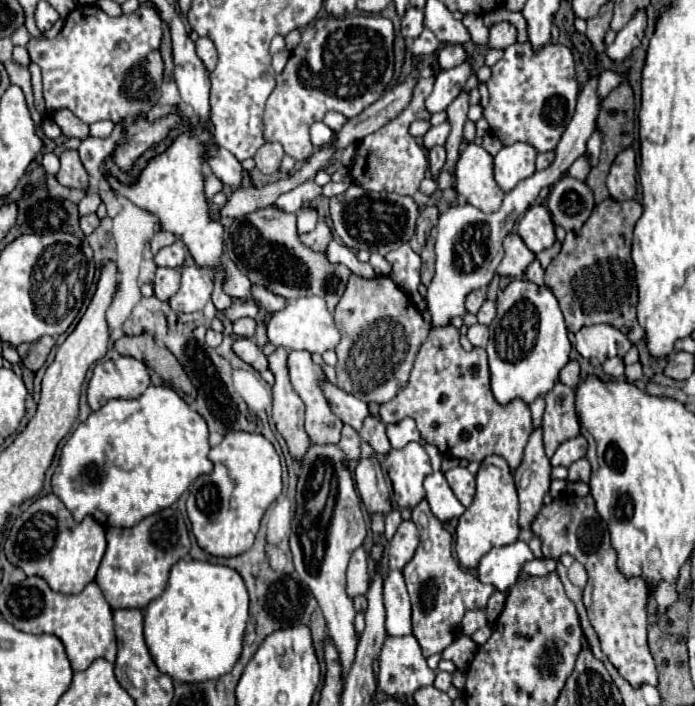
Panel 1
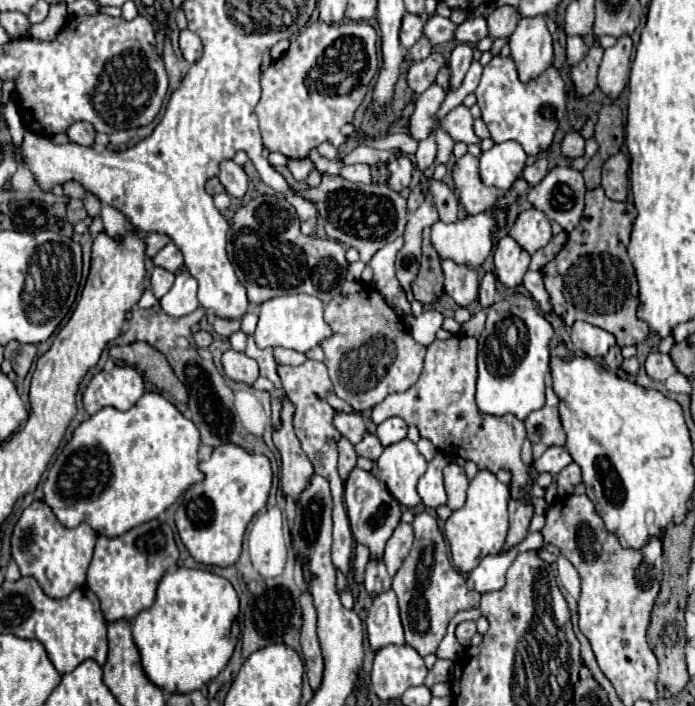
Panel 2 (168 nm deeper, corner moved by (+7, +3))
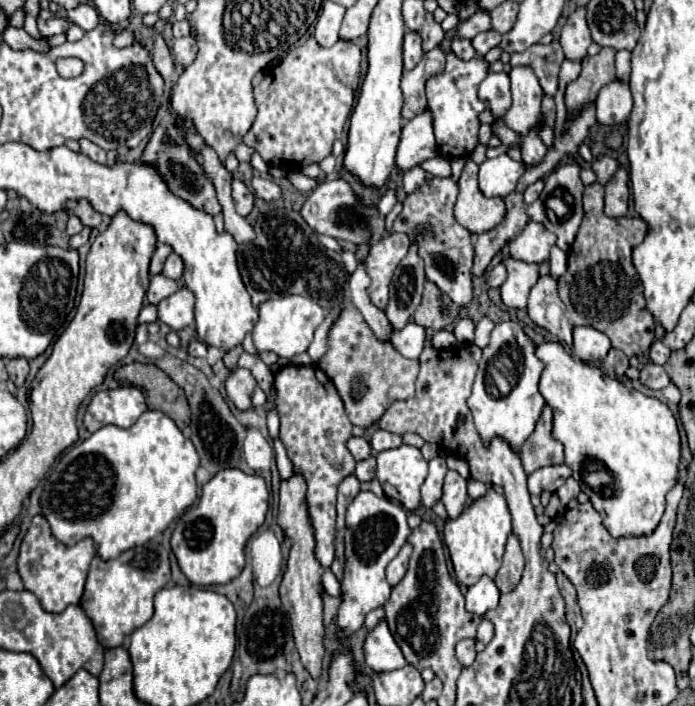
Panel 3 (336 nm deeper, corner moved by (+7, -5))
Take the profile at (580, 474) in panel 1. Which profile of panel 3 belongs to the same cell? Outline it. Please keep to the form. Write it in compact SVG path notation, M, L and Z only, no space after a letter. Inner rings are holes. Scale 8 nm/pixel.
M573 477L567 479L567 483L563 483L563 487L557 489L557 495L559 495L565 509L575 507L577 505L577 495L579 495L579 483Z

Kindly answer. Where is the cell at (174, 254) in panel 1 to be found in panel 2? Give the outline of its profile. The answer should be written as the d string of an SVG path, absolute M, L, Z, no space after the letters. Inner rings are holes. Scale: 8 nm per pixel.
M169 243L169 245L165 245L165 247L153 257L153 263L155 263L157 267L163 267L163 269L175 273L175 271L179 271L179 269L183 267L183 255L181 255L181 251L175 247L175 243Z

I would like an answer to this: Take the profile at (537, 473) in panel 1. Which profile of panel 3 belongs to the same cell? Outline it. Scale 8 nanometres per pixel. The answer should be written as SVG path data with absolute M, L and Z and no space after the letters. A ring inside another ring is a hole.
M515 533L509 535L507 539L507 547L505 547L505 555L503 555L503 565L497 571L495 583L499 587L501 593L507 593L511 589L515 589L515 585L519 583L523 573L523 553L521 553L521 543L517 539Z

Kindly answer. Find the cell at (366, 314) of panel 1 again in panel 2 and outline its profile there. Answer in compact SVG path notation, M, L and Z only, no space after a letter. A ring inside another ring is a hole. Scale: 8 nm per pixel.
M345 281L341 293L325 307L325 321L333 335L321 343L325 353L323 363L329 369L335 395L345 399L353 409L373 409L393 389L395 393L407 391L419 379L427 349L409 335L403 319L371 283Z

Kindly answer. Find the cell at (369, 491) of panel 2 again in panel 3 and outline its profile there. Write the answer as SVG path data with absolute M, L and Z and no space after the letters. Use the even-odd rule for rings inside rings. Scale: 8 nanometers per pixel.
M359 491L353 503L347 507L347 517L345 517L347 563L345 563L345 577L341 581L343 603L337 611L339 635L349 637L363 625L363 619L371 609L385 605L391 591L391 585L385 579L385 567L399 553L409 533L411 529L407 525L407 513L403 511L403 507L395 505L387 497L377 497L371 491Z

